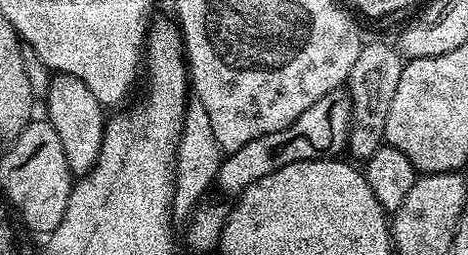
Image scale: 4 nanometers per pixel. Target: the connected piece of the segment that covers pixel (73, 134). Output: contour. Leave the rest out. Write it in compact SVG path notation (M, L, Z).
M54 74L43 104L49 110L48 123L55 129L55 133L59 133L69 172L75 177L85 176L95 165L103 145L107 115L101 102L95 97L95 93L91 93L91 89L87 89L87 85L83 85L83 81L79 81L79 77Z

